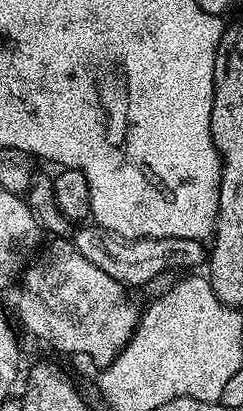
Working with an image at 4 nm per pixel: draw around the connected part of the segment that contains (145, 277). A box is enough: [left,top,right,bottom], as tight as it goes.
[73,222,209,288]

